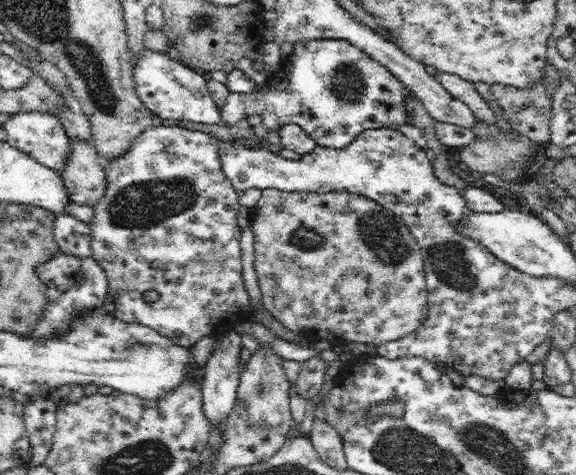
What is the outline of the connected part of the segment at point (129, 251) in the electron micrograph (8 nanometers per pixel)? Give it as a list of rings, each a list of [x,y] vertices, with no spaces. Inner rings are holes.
[[[157,125],[144,130],[132,143],[124,156],[117,158],[115,163],[104,168],[106,171],[106,192],[98,204],[94,204],[94,216],[90,222],[90,246],[92,257],[104,270],[108,279],[108,294],[103,302],[103,307],[110,315],[130,323],[148,326],[162,336],[168,337],[174,344],[184,347],[193,347],[198,340],[208,335],[223,335],[229,329],[234,329],[237,324],[252,318],[250,297],[246,291],[242,269],[242,254],[240,253],[241,230],[236,223],[236,214],[240,210],[240,195],[234,190],[230,179],[222,171],[222,159],[218,153],[218,138],[200,132],[200,130],[187,130],[180,126]],[[156,290],[159,294],[157,301],[146,303],[144,292]]]

